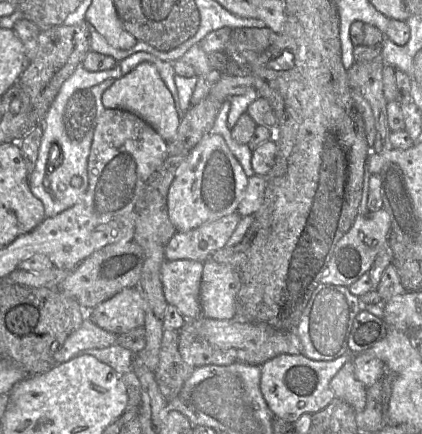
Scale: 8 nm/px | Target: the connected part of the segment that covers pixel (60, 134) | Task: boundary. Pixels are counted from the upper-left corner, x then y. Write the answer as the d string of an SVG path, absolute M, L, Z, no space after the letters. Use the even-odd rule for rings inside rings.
M118 63L109 70L90 72L79 66L65 80L42 121L42 137L38 157L33 172L29 175L29 187L39 198L45 210L45 216L54 217L74 206L84 196L88 188L88 156L93 140L98 111L90 88L107 79L119 79L123 75ZM58 145L61 151L60 161L51 166L51 148ZM74 176L80 176L83 184L75 188L71 184Z

